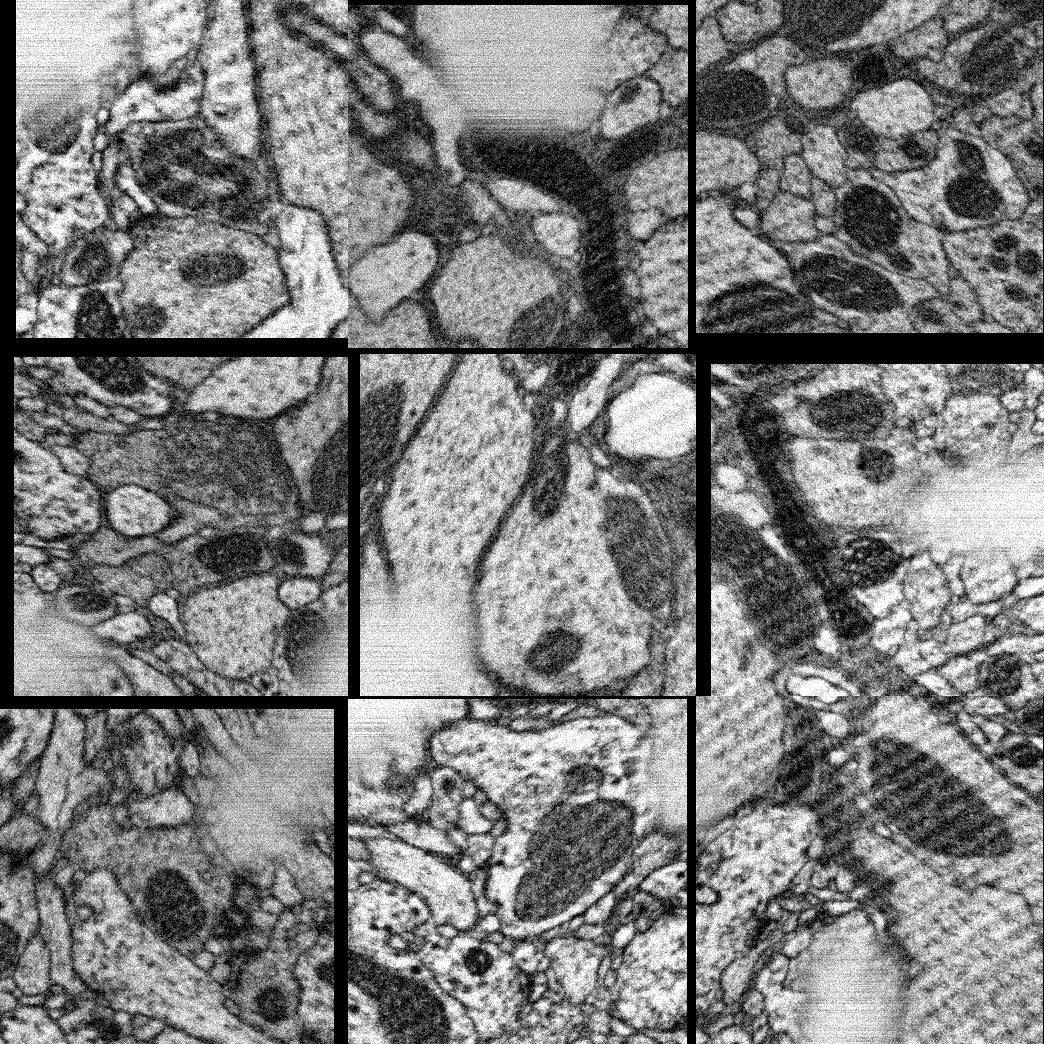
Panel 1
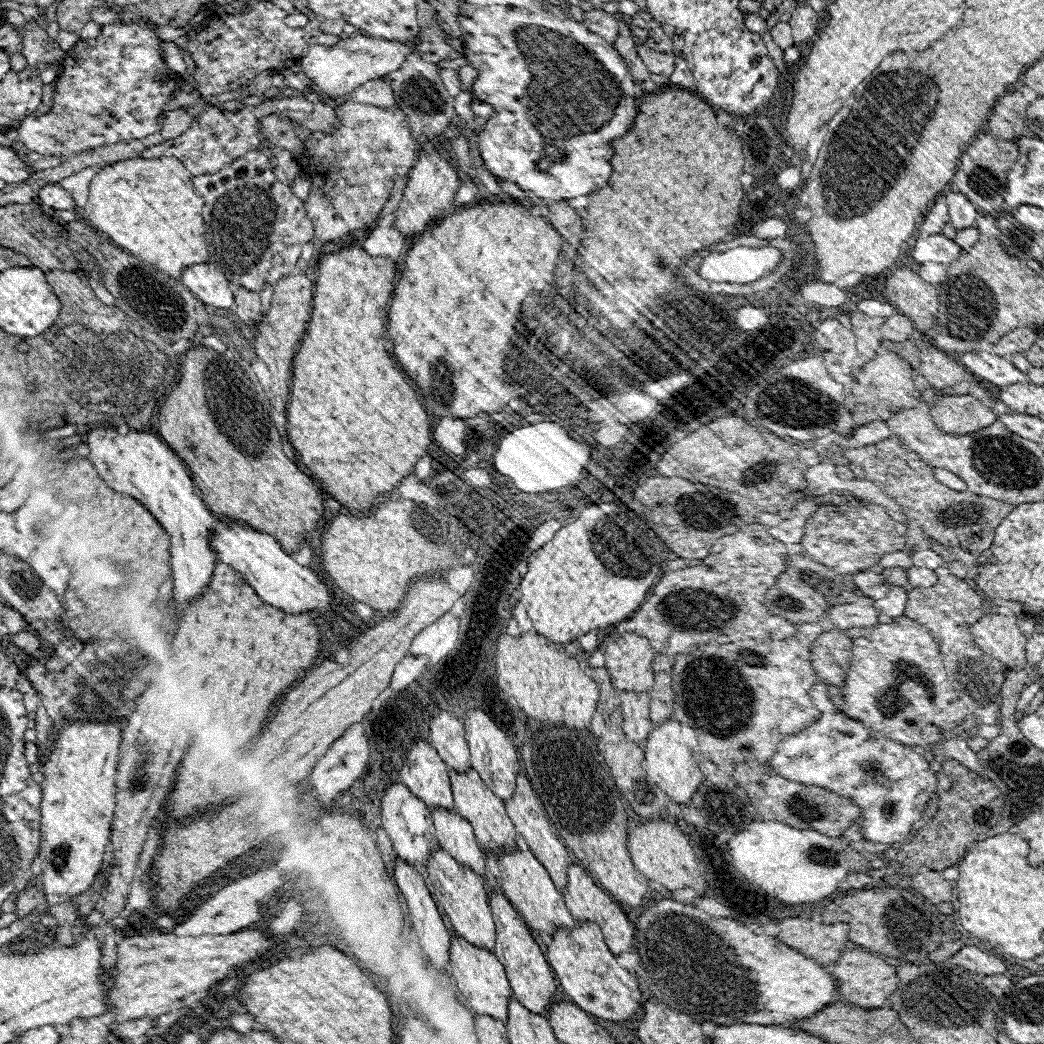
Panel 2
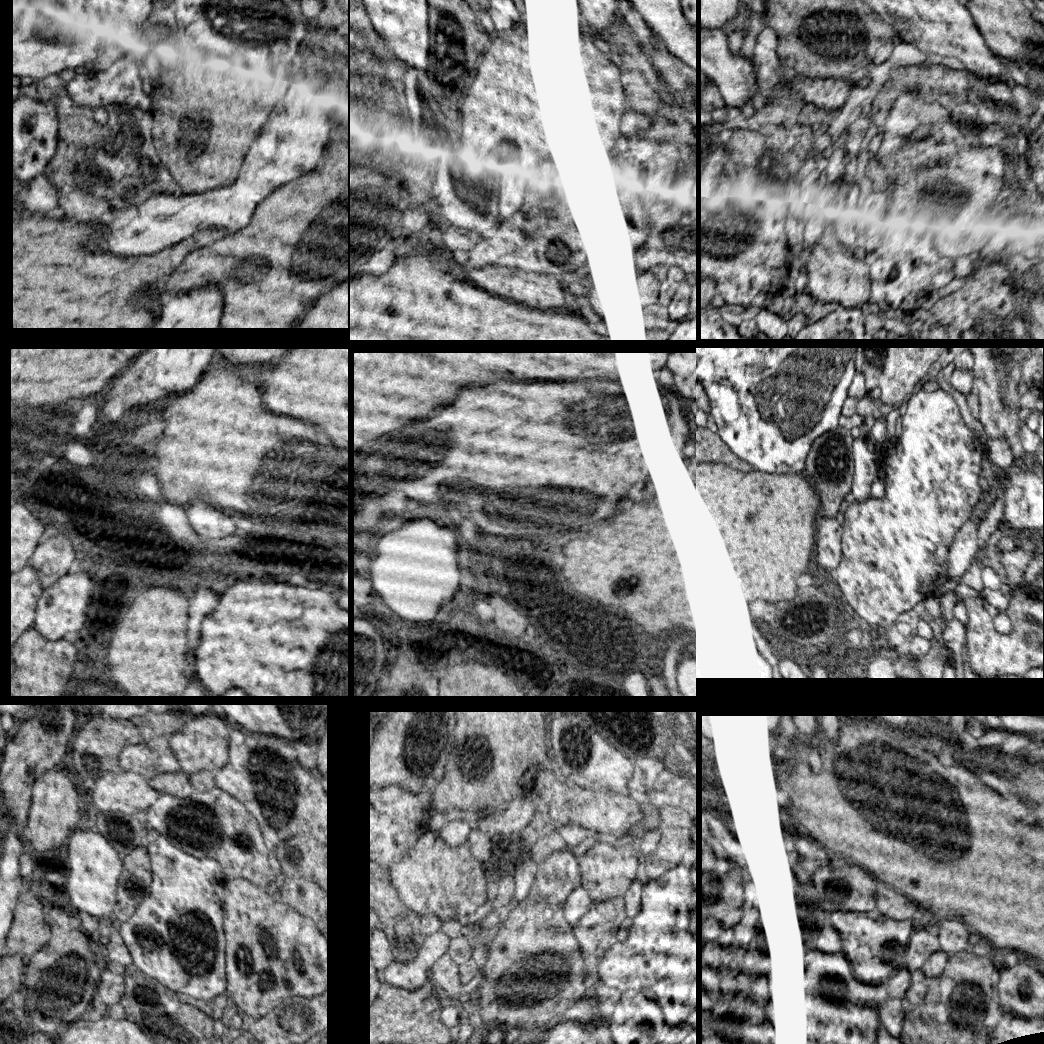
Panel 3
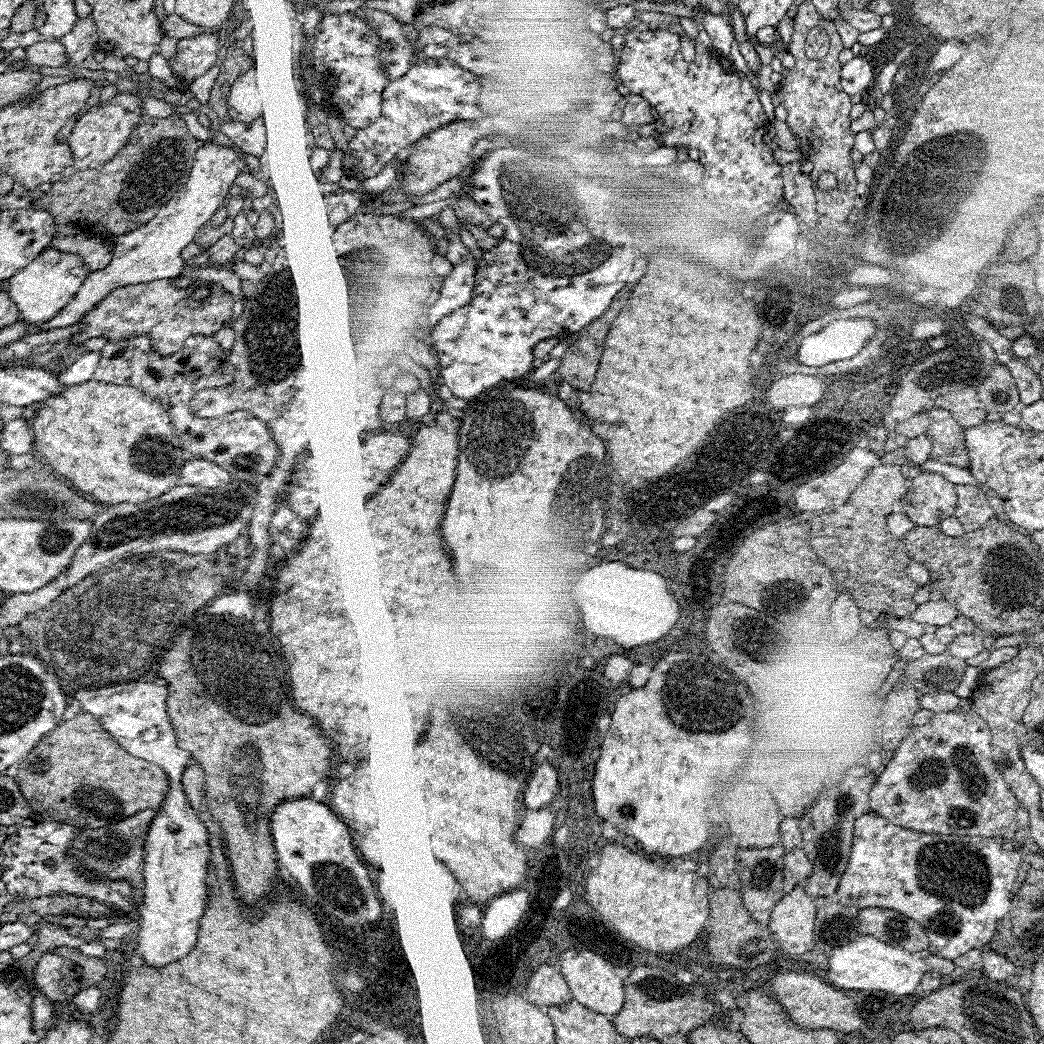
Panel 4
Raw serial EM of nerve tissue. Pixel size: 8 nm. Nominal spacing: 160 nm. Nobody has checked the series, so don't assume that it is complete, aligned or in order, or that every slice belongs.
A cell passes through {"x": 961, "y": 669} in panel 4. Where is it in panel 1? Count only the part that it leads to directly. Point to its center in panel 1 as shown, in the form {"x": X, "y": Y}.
{"x": 974, "y": 368}

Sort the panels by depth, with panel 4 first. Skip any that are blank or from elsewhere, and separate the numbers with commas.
4, 3, 1, 2

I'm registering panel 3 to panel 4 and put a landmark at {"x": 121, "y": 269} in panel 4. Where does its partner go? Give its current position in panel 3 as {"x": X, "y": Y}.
{"x": 735, "y": 62}

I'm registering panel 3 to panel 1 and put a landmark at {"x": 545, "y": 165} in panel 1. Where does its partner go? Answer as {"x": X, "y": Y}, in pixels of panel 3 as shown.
{"x": 116, "y": 504}

